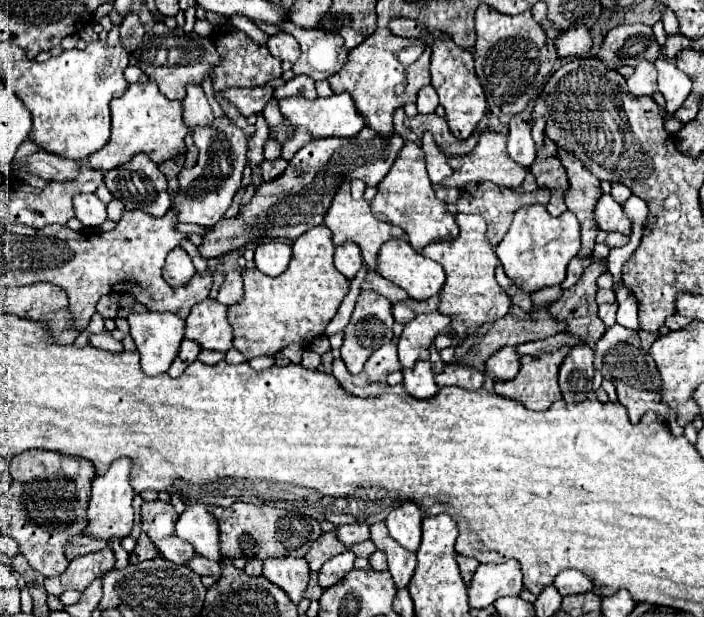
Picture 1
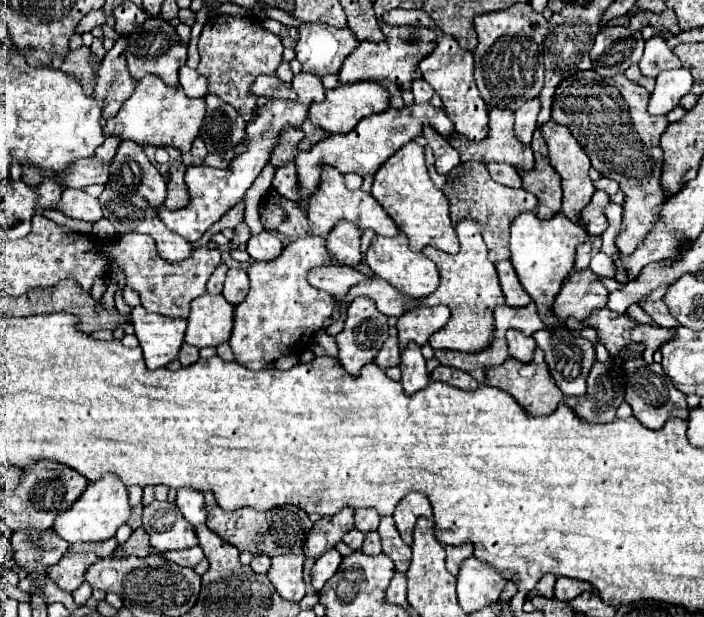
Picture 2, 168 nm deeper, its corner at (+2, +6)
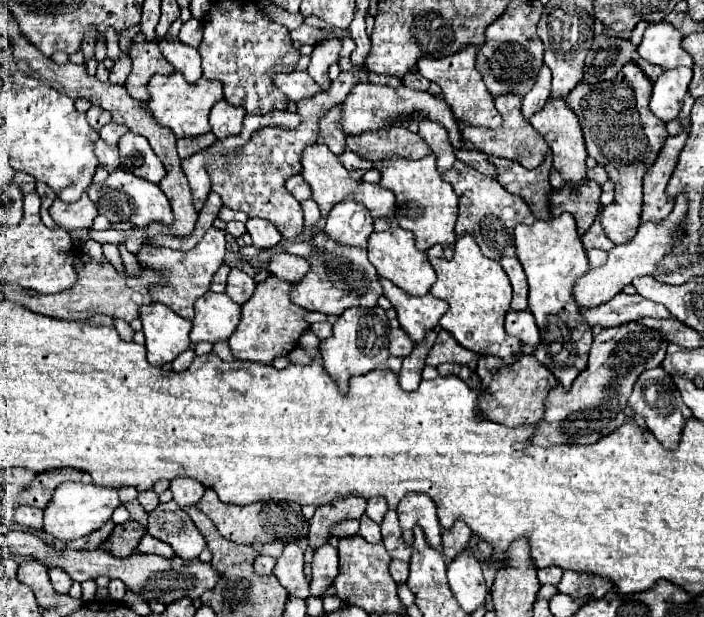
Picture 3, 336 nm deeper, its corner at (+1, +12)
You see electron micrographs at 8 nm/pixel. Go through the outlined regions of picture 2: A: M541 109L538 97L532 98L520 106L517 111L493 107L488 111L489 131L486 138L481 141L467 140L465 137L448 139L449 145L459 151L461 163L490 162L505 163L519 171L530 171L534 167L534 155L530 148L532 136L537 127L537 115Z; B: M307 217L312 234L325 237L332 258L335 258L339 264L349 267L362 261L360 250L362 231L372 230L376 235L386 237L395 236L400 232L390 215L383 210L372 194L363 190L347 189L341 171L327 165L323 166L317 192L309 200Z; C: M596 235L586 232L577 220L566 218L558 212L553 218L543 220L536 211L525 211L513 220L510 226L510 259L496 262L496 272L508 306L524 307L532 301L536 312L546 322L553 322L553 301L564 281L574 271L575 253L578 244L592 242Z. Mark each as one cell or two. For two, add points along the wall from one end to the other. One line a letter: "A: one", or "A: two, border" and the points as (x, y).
A: two, border (514, 111), (513, 133), (524, 145), (529, 146)
B: two, border (361, 231), (351, 221), (341, 220), (326, 237)
C: two, border (510, 259), (510, 264), (516, 273), (518, 281), (532, 300)

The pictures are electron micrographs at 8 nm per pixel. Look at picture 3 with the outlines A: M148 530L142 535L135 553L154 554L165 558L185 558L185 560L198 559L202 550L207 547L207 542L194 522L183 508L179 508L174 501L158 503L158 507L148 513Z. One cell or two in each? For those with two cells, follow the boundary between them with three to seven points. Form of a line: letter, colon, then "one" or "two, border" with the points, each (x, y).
A: two, border (145, 532), (165, 542), (176, 555)

